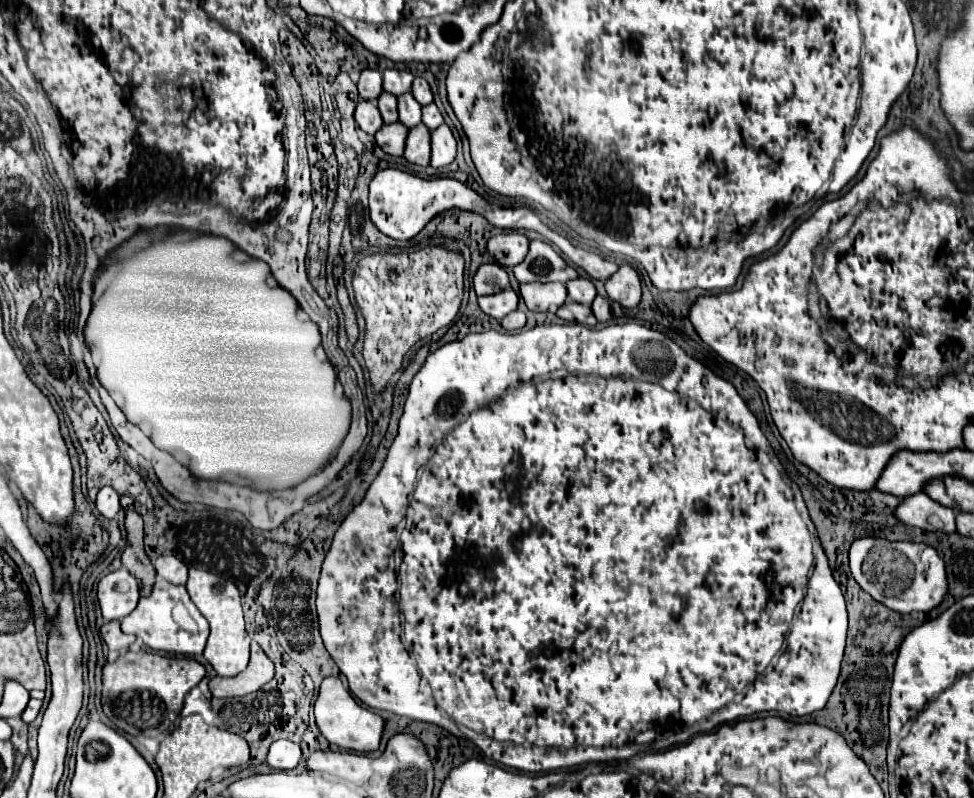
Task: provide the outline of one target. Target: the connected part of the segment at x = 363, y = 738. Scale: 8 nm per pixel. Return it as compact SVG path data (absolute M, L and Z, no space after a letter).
M339 678L323 680L317 700L315 700L315 718L317 718L317 726L321 734L339 748L359 750L359 752L369 752L369 750L379 748L379 740L383 734L383 718L375 714L373 710L361 706Z

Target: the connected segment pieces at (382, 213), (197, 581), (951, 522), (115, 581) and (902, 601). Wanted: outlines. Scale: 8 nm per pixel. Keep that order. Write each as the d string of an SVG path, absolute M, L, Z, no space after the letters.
M385 168L379 170L371 184L369 184L369 214L371 214L371 222L387 236L395 238L395 240L411 240L413 236L417 236L427 224L429 220L449 208L461 208L461 210L473 210L483 214L493 226L497 228L505 228L505 230L533 230L539 232L541 236L545 236L549 242L553 242L555 246L559 246L559 250L579 268L583 268L587 272L589 278L593 280L607 280L615 270L617 264L609 262L605 258L601 258L595 252L583 250L583 248L575 248L567 238L563 238L561 234L557 234L555 230L551 230L549 226L545 226L535 212L529 206L517 206L517 208L503 208L503 206L495 206L489 204L481 194L477 194L475 190L471 190L469 186L465 186L463 182L455 180L455 178L433 178L433 180L423 180L415 174L397 170L397 168Z
M197 568L189 570L189 580L187 580L187 592L193 600L193 604L199 608L199 612L207 618L211 626L211 634L205 646L205 660L215 668L219 676L235 676L247 668L249 662L249 644L251 638L245 632L245 622L243 622L243 610L241 610L241 598L239 590L235 588L233 582L221 582L221 576L203 572Z
M925 492L915 494L915 498L903 498L897 506L897 518L921 530L939 530L939 532L955 532L955 516L953 508L947 508L935 500L931 500Z
M123 568L107 574L97 585L97 597L103 618L121 620L131 614L139 602L139 584Z
M859 538L853 542L851 574L857 584L869 592L877 602L885 604L893 612L929 612L939 606L947 594L947 572L939 552L929 544L917 542L889 542L881 538Z

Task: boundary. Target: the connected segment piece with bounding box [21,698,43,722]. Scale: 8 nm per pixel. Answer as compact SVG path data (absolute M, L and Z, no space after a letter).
M31 698L31 700L29 700L29 704L27 704L27 708L25 708L25 712L23 712L23 716L21 716L21 718L23 718L23 720L25 720L25 722L33 722L33 720L35 720L35 718L37 718L37 714L39 714L39 710L41 710L41 704L43 704L43 702L41 702L41 700L35 700L35 698Z

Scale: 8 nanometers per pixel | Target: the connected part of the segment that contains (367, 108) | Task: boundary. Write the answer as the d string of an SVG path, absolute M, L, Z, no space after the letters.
M359 100L357 108L355 108L355 120L359 124L359 128L367 134L375 134L379 130L379 126L383 124L381 114L375 106L375 102L367 102L367 100Z

